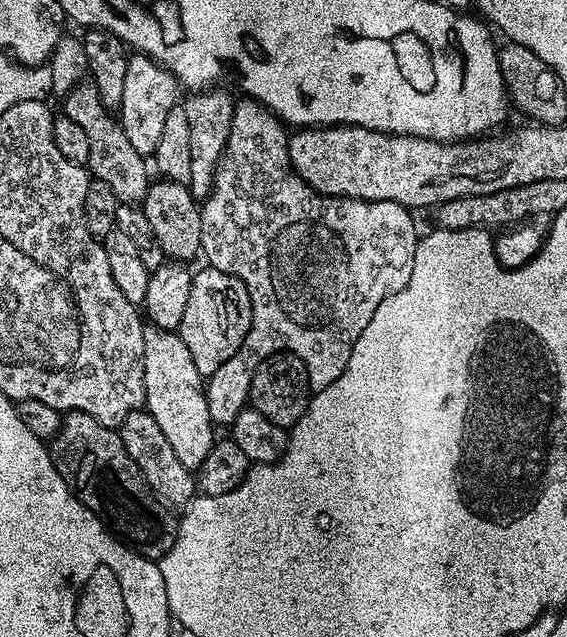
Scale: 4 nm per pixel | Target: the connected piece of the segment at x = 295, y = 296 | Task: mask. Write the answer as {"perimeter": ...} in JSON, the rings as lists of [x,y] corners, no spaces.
{"perimeter":[[[241,99],[233,107],[231,119],[231,135],[225,144],[225,153],[217,164],[217,174],[213,176],[213,188],[209,196],[200,206],[201,210],[201,253],[206,257],[212,268],[224,273],[234,273],[249,289],[249,298],[253,304],[253,318],[251,327],[235,355],[219,367],[208,377],[205,386],[207,395],[207,407],[211,411],[211,419],[218,426],[232,426],[233,421],[239,415],[241,409],[246,408],[249,400],[249,388],[251,379],[259,367],[261,361],[266,361],[272,353],[293,353],[298,357],[301,353],[313,353],[313,349],[321,349],[321,345],[333,345],[333,361],[337,361],[337,373],[343,375],[347,367],[347,359],[351,359],[351,347],[355,347],[355,339],[363,337],[363,327],[371,323],[371,315],[375,315],[375,307],[383,303],[391,295],[403,291],[407,287],[407,279],[411,279],[411,271],[415,267],[415,247],[419,240],[417,225],[413,222],[414,214],[405,206],[394,201],[360,201],[358,197],[331,197],[322,196],[317,190],[312,189],[306,181],[294,173],[293,166],[289,164],[289,139],[290,134],[286,126],[276,113],[266,109],[260,101]]]}

